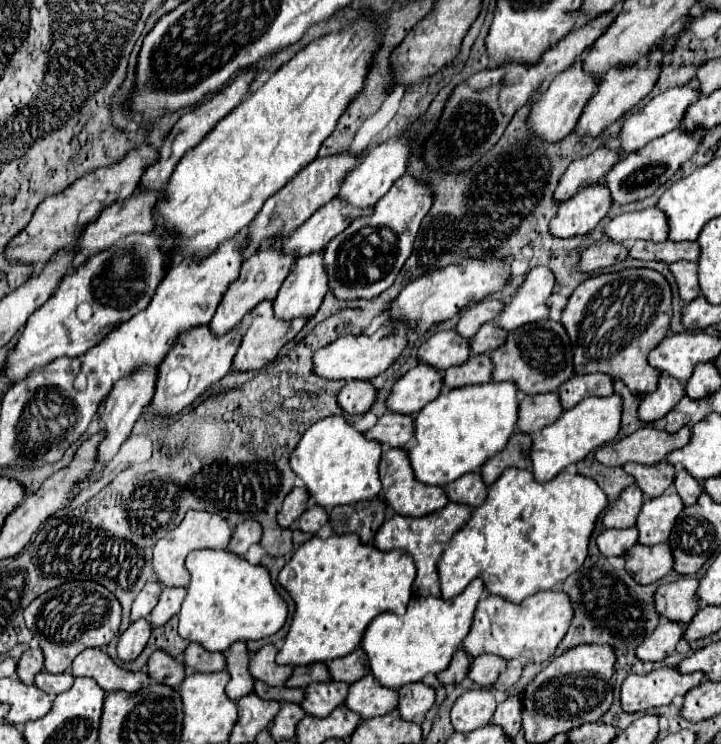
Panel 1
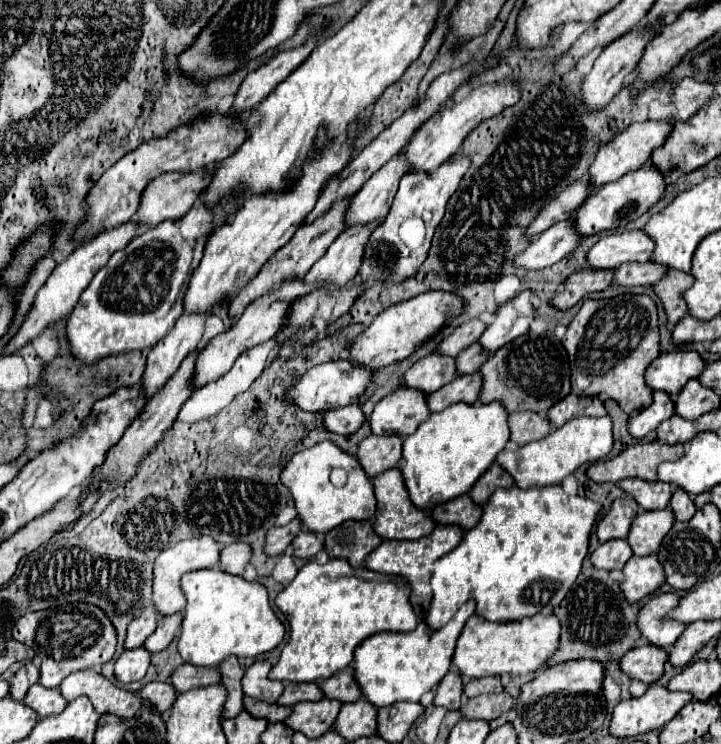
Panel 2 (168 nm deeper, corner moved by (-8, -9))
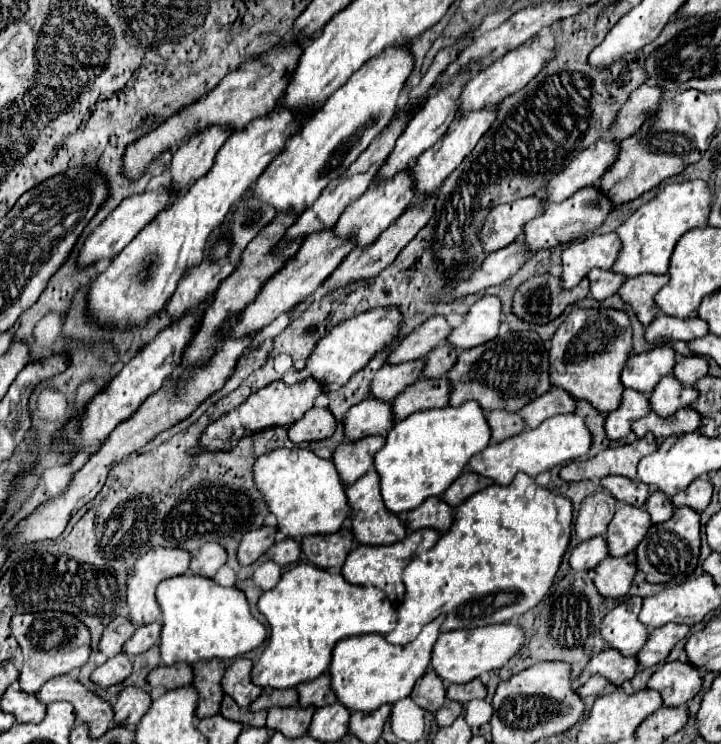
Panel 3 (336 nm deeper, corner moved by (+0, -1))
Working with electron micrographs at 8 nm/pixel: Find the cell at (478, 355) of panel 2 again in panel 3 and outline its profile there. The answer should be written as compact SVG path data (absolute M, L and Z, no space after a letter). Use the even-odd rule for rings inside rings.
M449 344L433 348L425 358L423 376L425 378L443 378L457 360L457 350Z

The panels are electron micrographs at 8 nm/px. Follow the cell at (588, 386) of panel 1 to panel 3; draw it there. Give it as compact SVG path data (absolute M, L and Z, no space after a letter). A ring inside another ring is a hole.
M551 388L549 392L539 396L539 400L533 400L531 404L527 404L527 408L521 408L519 414L523 414L527 428L535 428L551 416L571 414L573 410L575 410L575 400L565 390Z

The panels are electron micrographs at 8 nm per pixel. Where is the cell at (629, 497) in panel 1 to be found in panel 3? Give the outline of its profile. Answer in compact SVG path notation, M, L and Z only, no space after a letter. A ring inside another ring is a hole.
M597 492L593 496L587 496L581 502L577 520L575 520L575 532L581 540L605 536L607 524L611 522L617 508L617 500L609 492Z

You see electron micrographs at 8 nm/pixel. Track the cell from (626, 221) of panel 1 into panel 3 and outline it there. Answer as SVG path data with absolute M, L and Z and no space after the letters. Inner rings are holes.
M615 232L593 234L583 242L567 246L561 254L561 288L575 288L591 268L609 270L621 248L621 240Z

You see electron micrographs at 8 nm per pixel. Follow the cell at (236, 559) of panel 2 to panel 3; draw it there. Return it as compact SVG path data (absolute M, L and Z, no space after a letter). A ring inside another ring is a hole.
M209 542L209 544L203 544L191 558L191 564L189 564L189 574L193 576L205 576L205 578L213 578L215 572L225 564L227 560L227 554L225 550L215 544L215 542Z

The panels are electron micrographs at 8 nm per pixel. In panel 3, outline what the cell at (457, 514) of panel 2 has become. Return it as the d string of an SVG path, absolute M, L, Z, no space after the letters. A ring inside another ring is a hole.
M429 498L419 508L407 514L405 526L407 526L407 532L433 528L443 534L451 528L451 522L453 522L453 508L447 506L441 498Z

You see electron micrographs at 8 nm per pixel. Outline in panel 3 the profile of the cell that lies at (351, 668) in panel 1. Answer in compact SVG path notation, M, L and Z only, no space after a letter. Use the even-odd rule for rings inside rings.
M323 674L315 680L309 680L307 684L299 684L299 688L295 688L299 694L299 706L301 708L323 708L329 704L335 704L335 694L331 692L329 686L329 676Z

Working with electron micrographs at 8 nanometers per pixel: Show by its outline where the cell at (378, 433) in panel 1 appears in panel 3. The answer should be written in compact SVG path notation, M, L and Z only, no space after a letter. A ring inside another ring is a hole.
M367 436L355 444L341 442L335 448L333 464L345 488L373 468L373 456L379 448L383 448L383 444L385 444L383 436Z

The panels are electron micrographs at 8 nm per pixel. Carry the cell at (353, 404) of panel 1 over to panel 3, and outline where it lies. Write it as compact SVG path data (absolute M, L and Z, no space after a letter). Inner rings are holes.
M311 408L301 420L289 426L289 440L293 444L317 442L329 438L335 432L335 418L327 408Z

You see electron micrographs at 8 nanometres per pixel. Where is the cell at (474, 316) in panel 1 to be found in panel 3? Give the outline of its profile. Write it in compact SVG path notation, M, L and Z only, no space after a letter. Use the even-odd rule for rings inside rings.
M433 316L433 318L425 320L423 324L419 324L419 328L415 328L403 340L399 340L399 344L391 350L391 354L387 356L385 362L387 364L401 364L401 362L425 358L431 348L435 348L447 340L449 332L451 332L451 328L445 322L445 318Z

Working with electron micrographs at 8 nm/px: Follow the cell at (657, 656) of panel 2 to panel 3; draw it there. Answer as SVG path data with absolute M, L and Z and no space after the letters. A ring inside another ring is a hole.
M605 650L601 654L591 656L587 668L583 668L579 676L579 684L583 686L593 674L603 676L609 684L621 686L625 680L631 680L637 672L637 658L635 656L619 656L615 650Z

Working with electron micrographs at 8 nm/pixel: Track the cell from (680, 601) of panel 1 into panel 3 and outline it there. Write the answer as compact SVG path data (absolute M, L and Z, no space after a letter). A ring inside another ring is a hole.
M627 598L603 618L599 630L605 640L605 648L613 648L623 656L635 656L643 648L651 630L647 630L637 618L641 602L641 598Z

